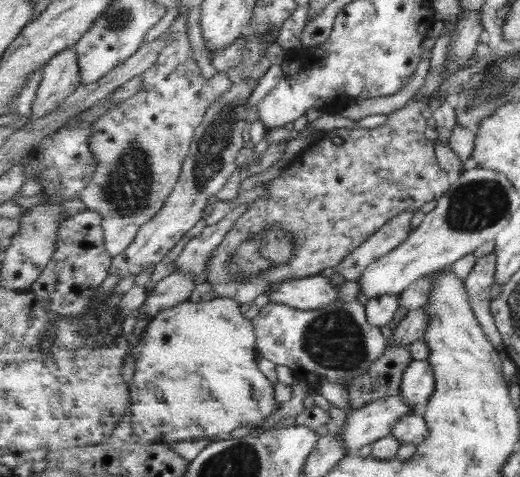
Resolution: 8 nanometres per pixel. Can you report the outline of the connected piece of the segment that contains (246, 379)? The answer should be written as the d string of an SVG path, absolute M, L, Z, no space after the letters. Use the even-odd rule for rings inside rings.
M213 297L210 300L202 302L185 301L170 307L165 311L161 311L149 321L145 331L142 333L137 345L132 349L135 360L135 372L130 386L131 405L131 439L139 442L139 444L167 444L175 443L175 441L200 440L213 437L213 435L227 435L239 427L252 425L253 428L260 427L269 418L269 415L277 414L280 403L276 399L275 384L269 381L265 376L265 372L261 371L258 358L256 328L253 321L241 311L240 303L229 297Z

